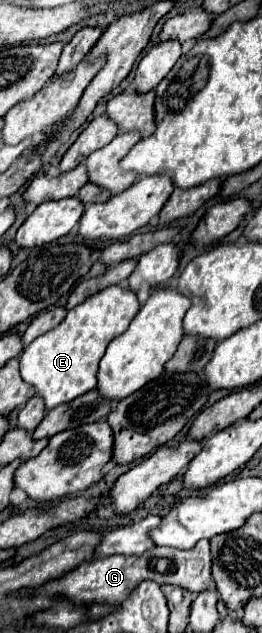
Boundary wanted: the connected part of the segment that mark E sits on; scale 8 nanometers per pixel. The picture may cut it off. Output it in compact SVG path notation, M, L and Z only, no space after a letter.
M111 285L87 297L81 305L73 307L55 329L43 333L29 347L23 349L19 357L21 377L43 397L47 411L95 389L97 365L107 345L129 327L137 311L139 301L135 293L127 287L123 289L121 285Z

